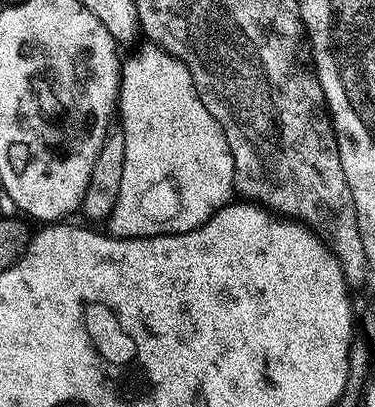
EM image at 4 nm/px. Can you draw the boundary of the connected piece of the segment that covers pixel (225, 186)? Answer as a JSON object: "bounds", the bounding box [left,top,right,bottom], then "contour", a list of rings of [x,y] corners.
{"bounds":[109,44,236,238],"contour":[[[151,44],[148,47],[148,50],[133,55],[128,62],[126,59],[122,63],[119,76],[117,114],[120,119],[123,117],[121,133],[125,136],[125,169],[121,172],[121,192],[117,192],[117,208],[113,210],[109,219],[110,233],[116,238],[152,238],[158,234],[184,234],[196,230],[201,224],[208,222],[222,206],[228,205],[236,193],[233,156],[229,152],[227,137],[221,124],[217,124],[217,120],[209,116],[209,108],[201,104],[201,96],[197,96],[197,88],[193,84],[193,76],[189,76],[189,68],[185,68],[181,60],[160,50],[158,46]]]}

